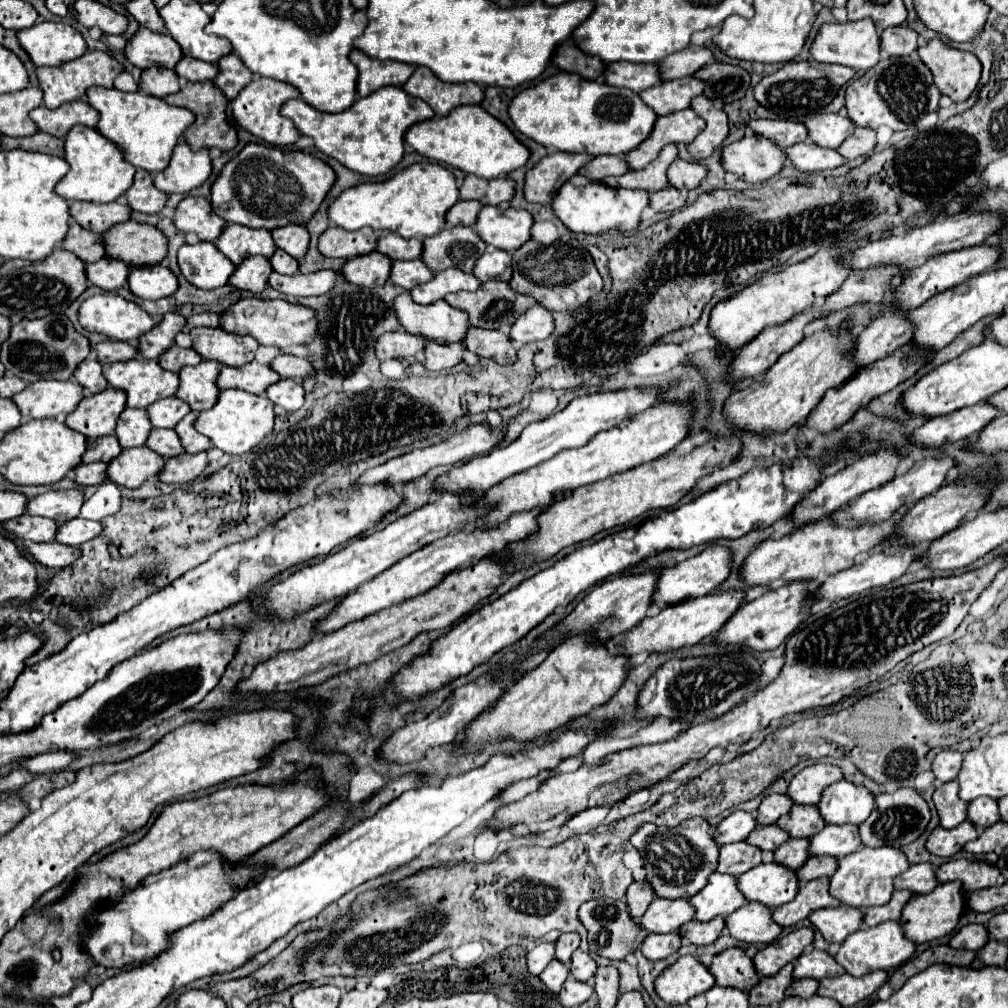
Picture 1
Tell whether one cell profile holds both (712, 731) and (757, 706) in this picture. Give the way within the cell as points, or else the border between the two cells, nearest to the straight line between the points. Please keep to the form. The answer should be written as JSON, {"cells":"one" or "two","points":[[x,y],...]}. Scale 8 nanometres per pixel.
{"cells":"one","points":[[739,727]]}

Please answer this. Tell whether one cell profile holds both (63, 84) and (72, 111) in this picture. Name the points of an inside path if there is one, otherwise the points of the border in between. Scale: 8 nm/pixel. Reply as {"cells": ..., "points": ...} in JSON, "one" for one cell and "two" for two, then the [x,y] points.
{"cells":"two","points":[[43,105],[47,106],[47,108],[55,109],[59,106],[62,106],[63,104],[66,104],[67,102],[74,102],[82,99],[87,99]]}

